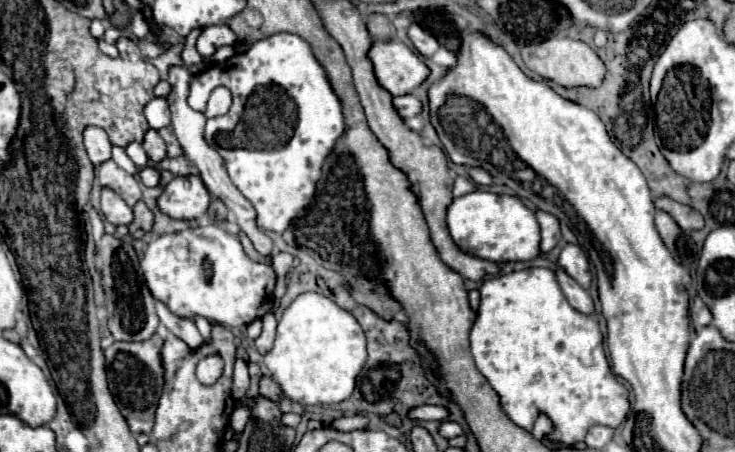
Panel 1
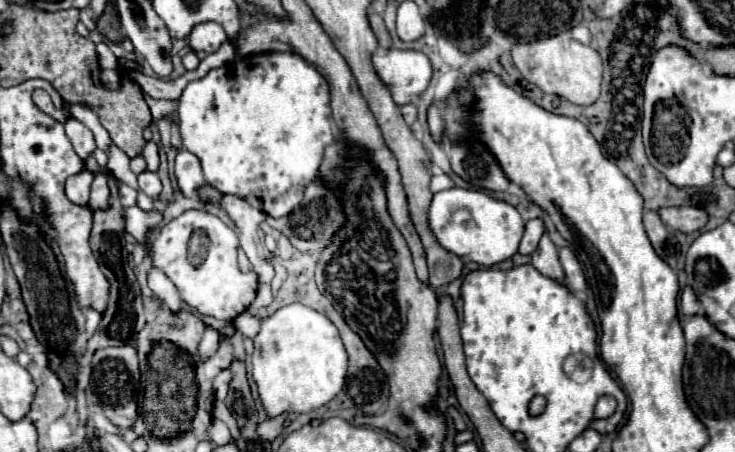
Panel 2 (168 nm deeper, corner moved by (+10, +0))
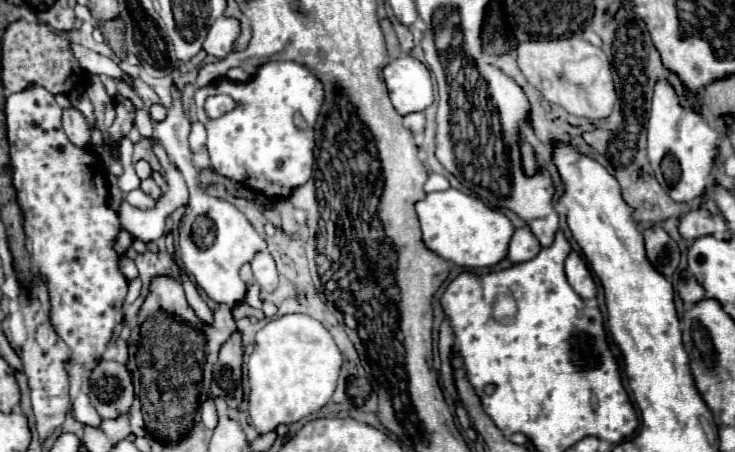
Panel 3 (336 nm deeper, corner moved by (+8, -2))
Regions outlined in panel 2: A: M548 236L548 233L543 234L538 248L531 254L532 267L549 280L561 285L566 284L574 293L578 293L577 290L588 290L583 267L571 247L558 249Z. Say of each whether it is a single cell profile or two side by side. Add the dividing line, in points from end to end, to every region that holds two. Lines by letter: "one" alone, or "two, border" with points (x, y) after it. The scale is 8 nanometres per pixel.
A: two, border (558, 249), (558, 260), (563, 269), (566, 283)

